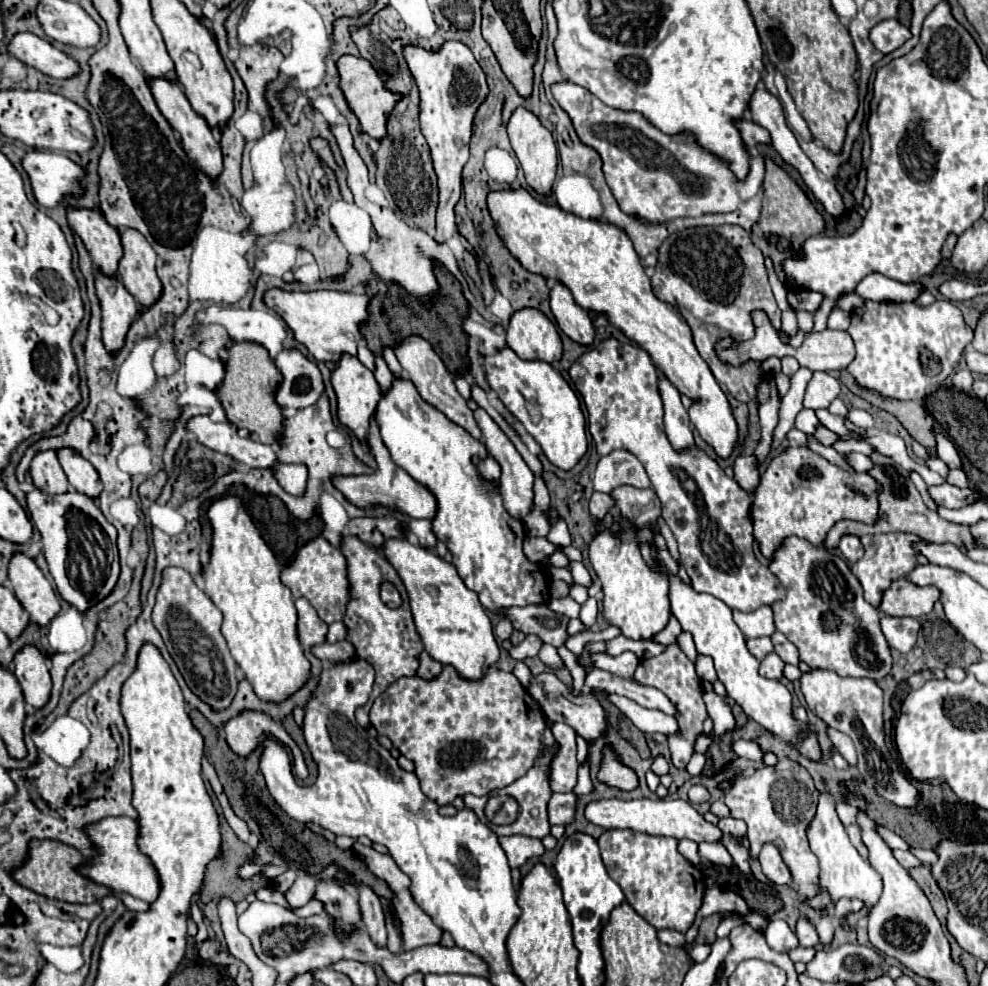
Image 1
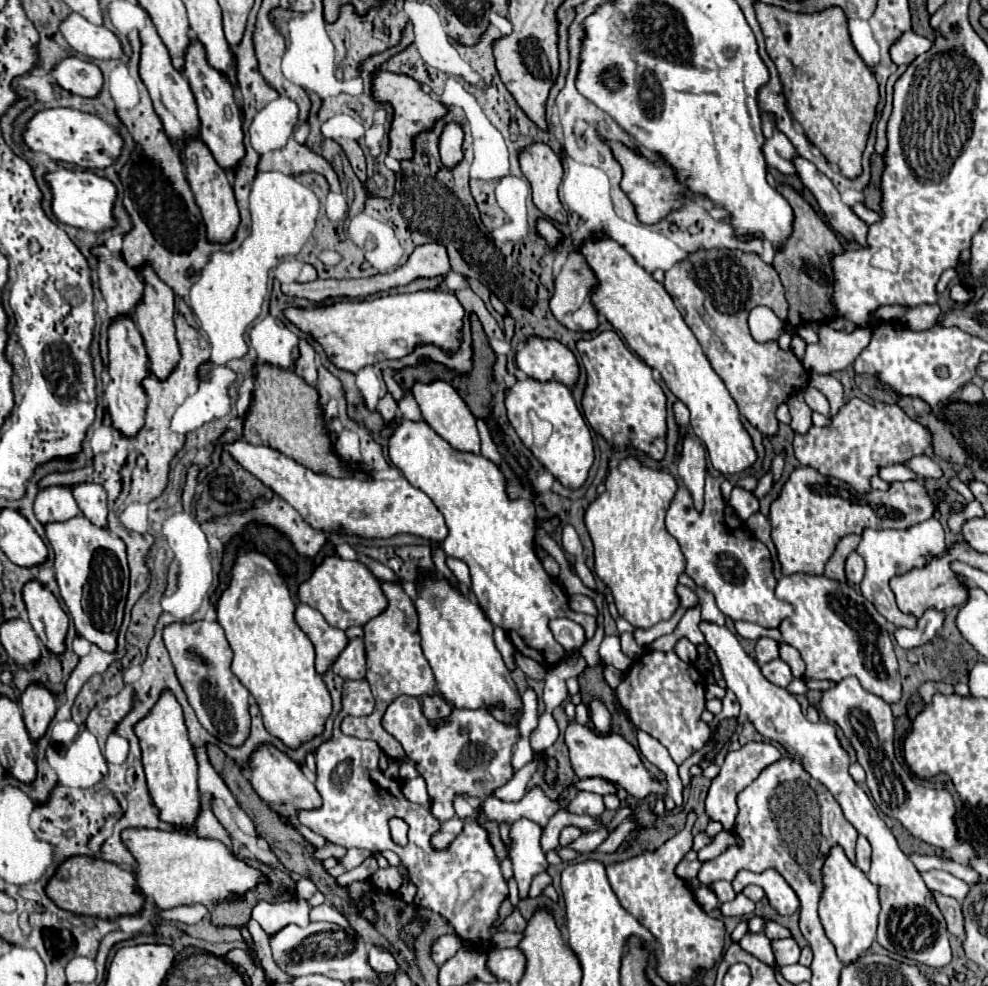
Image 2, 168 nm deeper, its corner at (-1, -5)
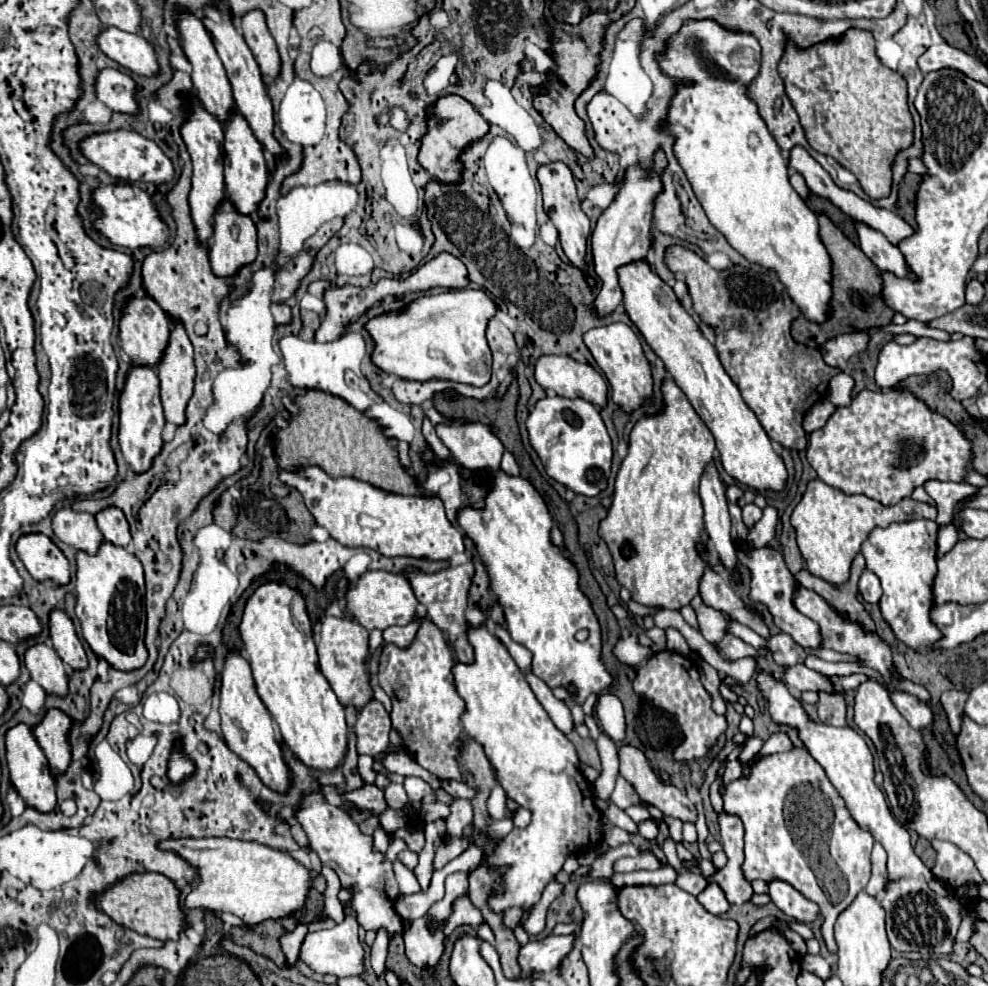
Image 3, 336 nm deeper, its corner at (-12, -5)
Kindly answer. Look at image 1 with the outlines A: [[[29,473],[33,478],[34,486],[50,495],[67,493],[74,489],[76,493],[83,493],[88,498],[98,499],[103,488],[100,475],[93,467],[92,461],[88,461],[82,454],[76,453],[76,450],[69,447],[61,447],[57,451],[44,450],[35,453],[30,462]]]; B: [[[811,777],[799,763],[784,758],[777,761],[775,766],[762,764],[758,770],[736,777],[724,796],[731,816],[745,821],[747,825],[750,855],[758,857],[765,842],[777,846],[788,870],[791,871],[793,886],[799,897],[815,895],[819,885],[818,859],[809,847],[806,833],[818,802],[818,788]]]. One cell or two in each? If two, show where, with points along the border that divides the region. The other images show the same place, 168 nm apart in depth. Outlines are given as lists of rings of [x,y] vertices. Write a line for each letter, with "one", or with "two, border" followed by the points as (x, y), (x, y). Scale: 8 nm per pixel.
A: two, border (56, 451), (55, 455), (60, 467), (72, 488)
B: one

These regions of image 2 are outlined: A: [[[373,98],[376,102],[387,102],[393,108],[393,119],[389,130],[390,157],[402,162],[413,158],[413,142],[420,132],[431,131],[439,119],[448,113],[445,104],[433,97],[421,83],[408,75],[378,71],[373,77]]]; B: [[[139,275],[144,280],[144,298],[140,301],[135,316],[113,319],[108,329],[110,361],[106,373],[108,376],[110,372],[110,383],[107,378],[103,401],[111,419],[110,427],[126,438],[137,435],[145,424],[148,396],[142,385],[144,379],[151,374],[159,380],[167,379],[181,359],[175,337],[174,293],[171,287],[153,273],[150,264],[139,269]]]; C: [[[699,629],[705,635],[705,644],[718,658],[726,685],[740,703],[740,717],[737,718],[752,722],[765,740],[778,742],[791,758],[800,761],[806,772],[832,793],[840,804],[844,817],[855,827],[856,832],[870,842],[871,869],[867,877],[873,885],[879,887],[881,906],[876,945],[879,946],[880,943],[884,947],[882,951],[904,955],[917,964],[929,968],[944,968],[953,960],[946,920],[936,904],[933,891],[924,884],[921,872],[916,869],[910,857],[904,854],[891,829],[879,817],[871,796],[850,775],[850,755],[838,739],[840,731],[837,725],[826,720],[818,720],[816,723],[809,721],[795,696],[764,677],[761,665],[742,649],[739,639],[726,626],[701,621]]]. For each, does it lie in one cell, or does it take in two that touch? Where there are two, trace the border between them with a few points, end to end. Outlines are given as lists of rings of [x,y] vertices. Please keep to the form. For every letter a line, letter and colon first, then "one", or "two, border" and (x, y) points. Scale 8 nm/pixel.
A: one
B: two, border (133, 318), (132, 320), (143, 341), (147, 354), (148, 368), (151, 373)
C: one

